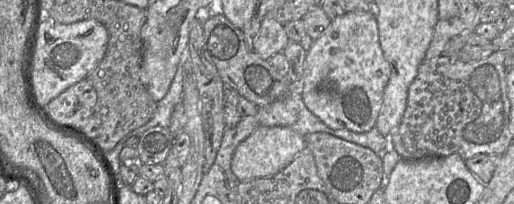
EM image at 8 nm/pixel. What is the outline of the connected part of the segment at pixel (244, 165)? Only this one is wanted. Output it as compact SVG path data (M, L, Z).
M258 127L236 148L231 169L238 182L271 177L291 163L304 148L306 148L305 137L288 127Z

